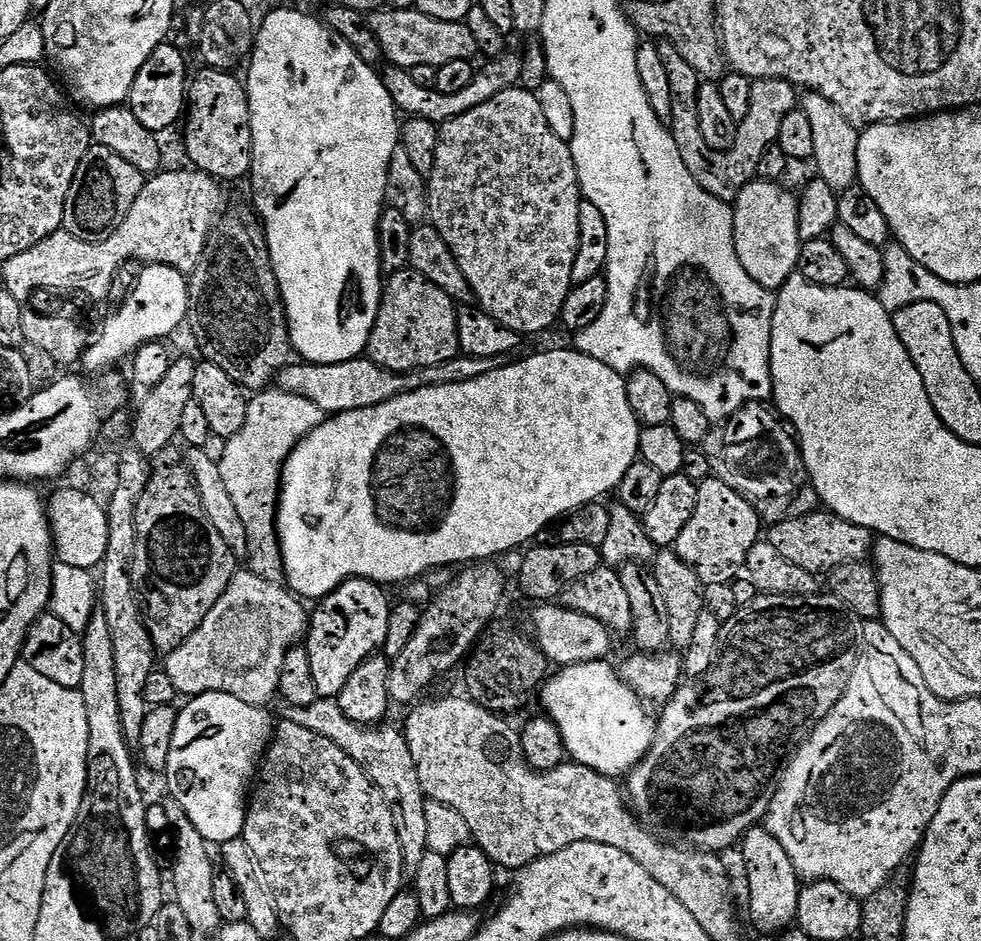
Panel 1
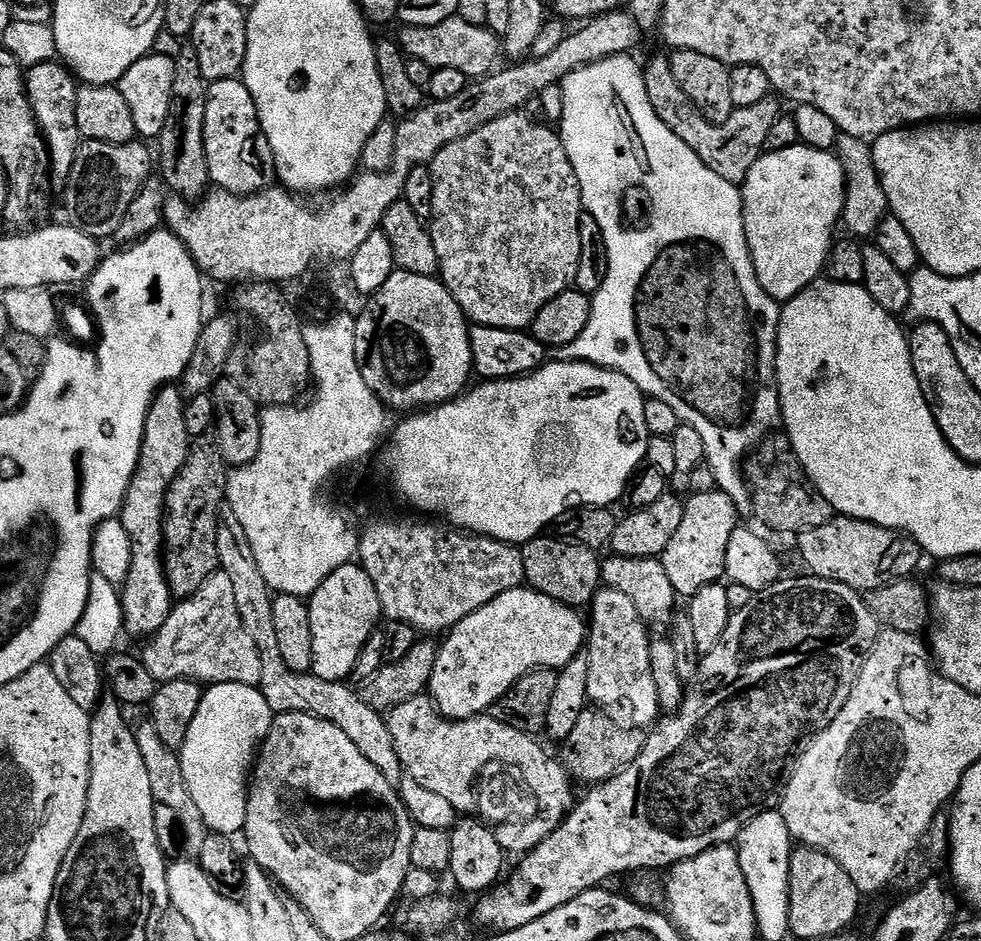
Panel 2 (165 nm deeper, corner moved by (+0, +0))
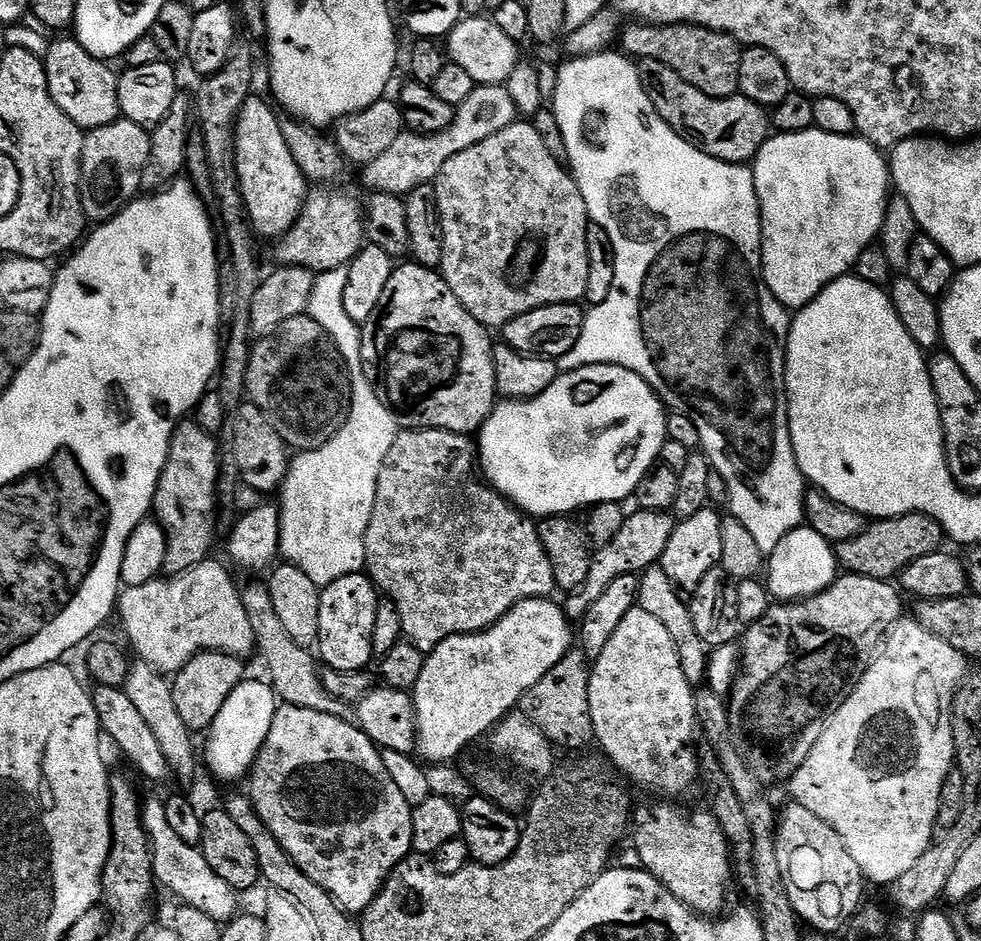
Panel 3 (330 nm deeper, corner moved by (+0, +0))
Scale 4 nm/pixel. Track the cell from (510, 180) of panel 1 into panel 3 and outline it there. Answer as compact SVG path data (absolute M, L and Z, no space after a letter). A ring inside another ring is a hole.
M524 118L517 119L516 123L506 126L506 130L498 130L498 134L486 138L486 142L478 142L470 146L470 150L462 150L462 154L454 154L454 158L450 158L450 162L446 162L440 173L436 175L434 185L437 194L440 236L444 240L444 253L440 259L438 271L450 286L450 290L454 290L454 298L462 302L465 310L479 324L489 330L495 330L495 328L500 330L505 324L509 324L514 318L530 310L538 310L547 304L574 304L584 300L586 282L590 274L586 246L590 221L586 202L578 190L576 179L572 177L571 171L563 163L555 160L549 150L546 150L545 143L542 142L541 135L535 130L532 122Z

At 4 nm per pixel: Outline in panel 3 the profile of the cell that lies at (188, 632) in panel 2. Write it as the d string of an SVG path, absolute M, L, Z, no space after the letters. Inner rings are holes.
M209 558L173 580L157 578L142 586L125 587L118 597L118 620L120 616L120 624L124 627L133 650L136 651L135 659L139 663L149 664L154 670L165 674L175 674L199 652L215 650L244 658L247 657L248 651L256 648L254 626L250 626L250 618L246 614L246 606L240 593L241 589L238 584L236 588L231 574L216 558Z

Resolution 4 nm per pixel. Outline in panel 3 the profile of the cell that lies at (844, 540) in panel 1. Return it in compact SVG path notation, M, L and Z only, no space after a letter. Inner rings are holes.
M915 512L905 516L890 516L877 519L869 523L865 532L858 534L858 538L850 538L846 542L836 544L834 551L839 564L845 573L858 576L869 576L875 580L895 581L900 571L910 562L918 562L926 554L941 551L946 537L940 524L929 516Z

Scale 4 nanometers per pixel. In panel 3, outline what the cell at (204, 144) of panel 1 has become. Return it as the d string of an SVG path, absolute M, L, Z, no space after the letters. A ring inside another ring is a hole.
M252 94L238 114L236 173L253 232L257 237L265 236L272 242L286 235L294 226L308 198L310 184L305 180L298 162L294 162L294 154L290 154L286 138L282 138L282 120L276 117L277 109L269 104Z

